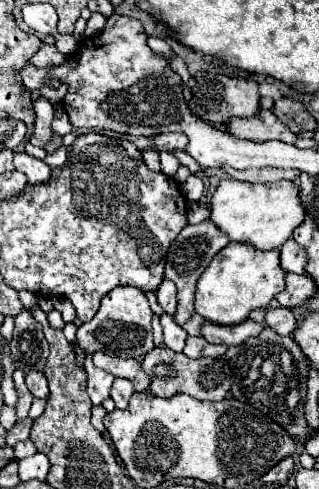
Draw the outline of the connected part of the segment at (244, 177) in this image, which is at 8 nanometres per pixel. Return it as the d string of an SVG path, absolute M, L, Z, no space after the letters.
M226 165L220 167L226 175L230 175L232 179L238 181L250 181L250 183L274 183L280 179L288 179L288 181L296 181L300 171L298 169L278 169L278 167L264 167L264 169L246 169L246 171L236 171L230 169Z

